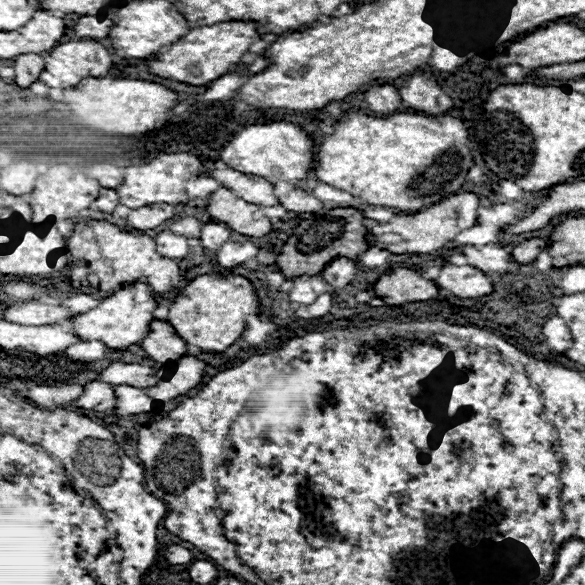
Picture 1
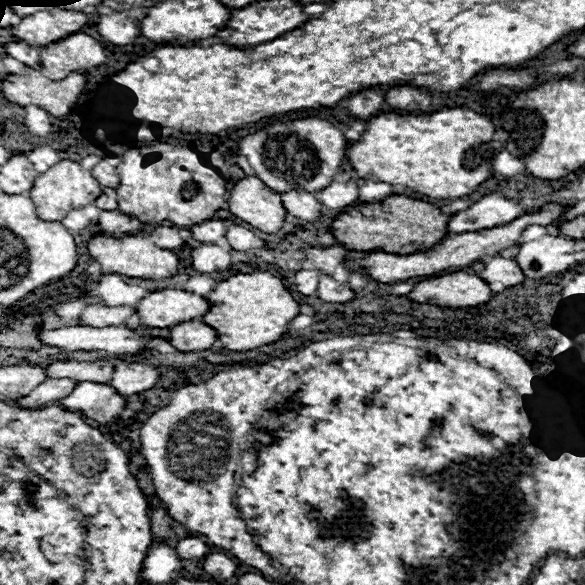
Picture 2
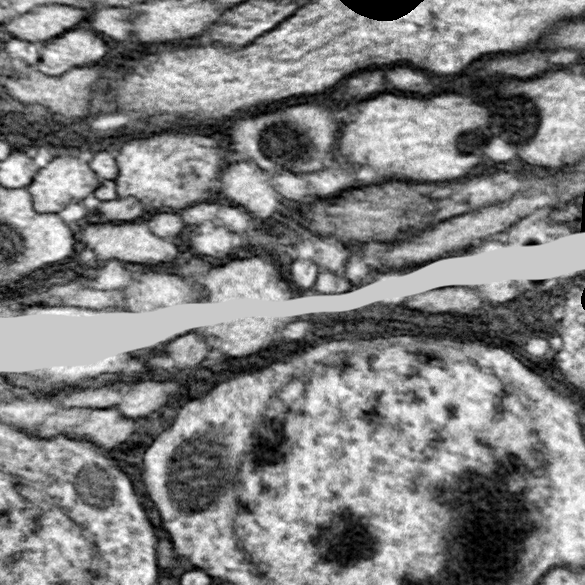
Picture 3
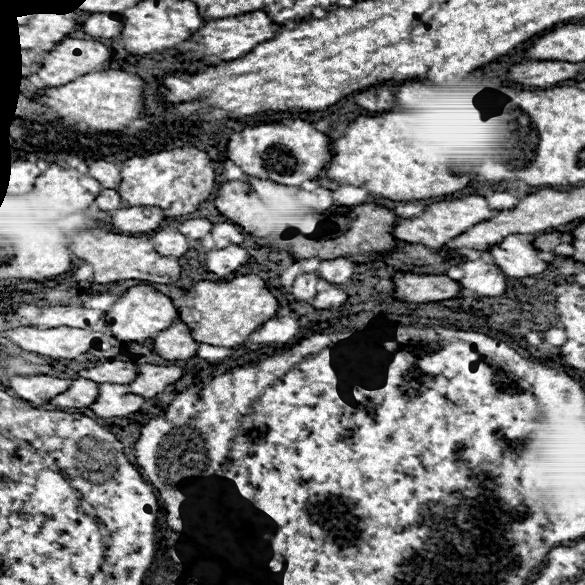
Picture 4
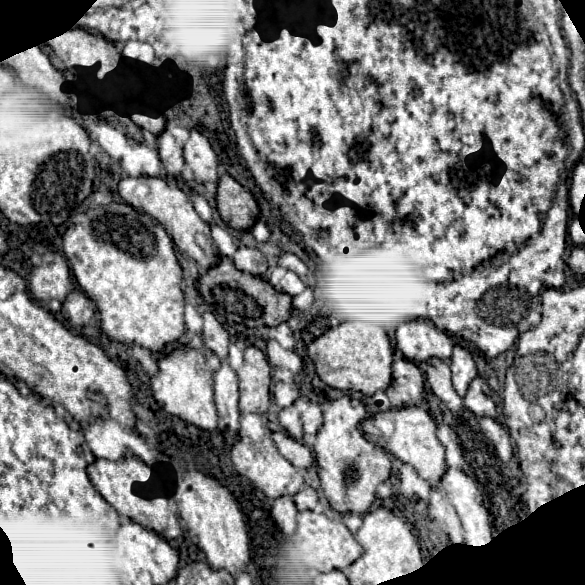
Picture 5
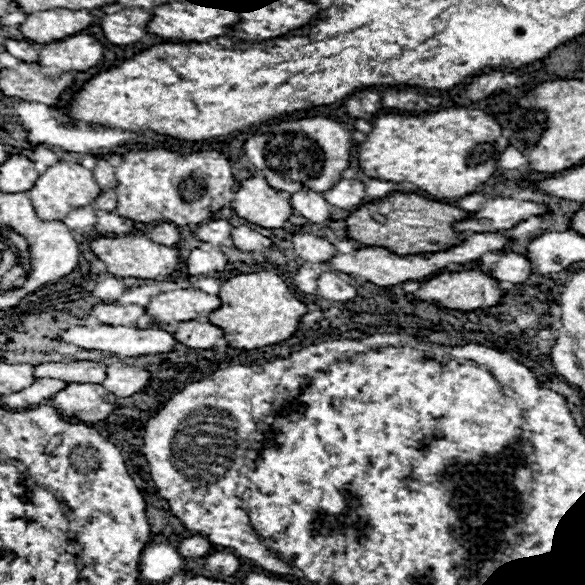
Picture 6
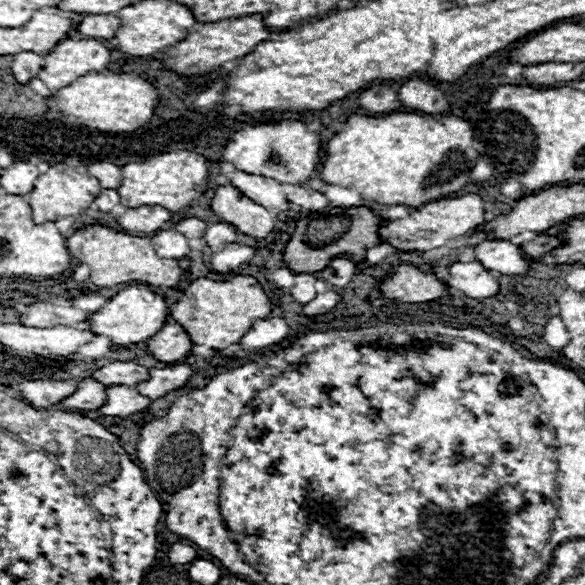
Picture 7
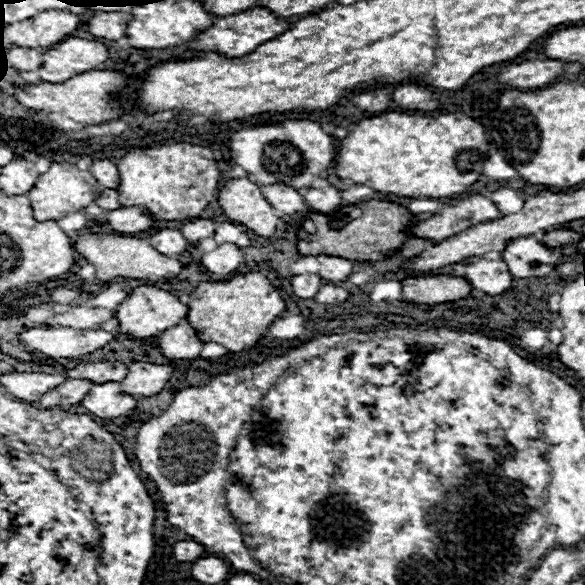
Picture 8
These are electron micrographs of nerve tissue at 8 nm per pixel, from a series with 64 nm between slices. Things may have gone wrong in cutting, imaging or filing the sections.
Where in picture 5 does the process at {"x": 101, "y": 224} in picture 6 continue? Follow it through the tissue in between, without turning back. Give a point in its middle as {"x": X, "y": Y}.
{"x": 298, "y": 454}

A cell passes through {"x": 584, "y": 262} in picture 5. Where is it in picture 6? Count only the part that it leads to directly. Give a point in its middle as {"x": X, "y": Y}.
{"x": 195, "y": 547}

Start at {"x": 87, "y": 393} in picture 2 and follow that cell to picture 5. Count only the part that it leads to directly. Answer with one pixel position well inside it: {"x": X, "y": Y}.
{"x": 462, "y": 369}

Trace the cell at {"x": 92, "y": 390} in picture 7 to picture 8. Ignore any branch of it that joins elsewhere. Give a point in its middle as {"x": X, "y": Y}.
{"x": 72, "y": 393}

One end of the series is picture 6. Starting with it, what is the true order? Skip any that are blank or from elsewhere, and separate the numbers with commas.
6, 2, 3, 8, 4, 7, 1, 5

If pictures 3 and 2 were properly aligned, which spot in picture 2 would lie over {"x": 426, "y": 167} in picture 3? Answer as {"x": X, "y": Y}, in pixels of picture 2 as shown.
{"x": 429, "y": 184}

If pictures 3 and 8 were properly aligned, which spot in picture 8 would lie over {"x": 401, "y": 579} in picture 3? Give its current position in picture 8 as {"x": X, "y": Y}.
{"x": 398, "y": 562}

